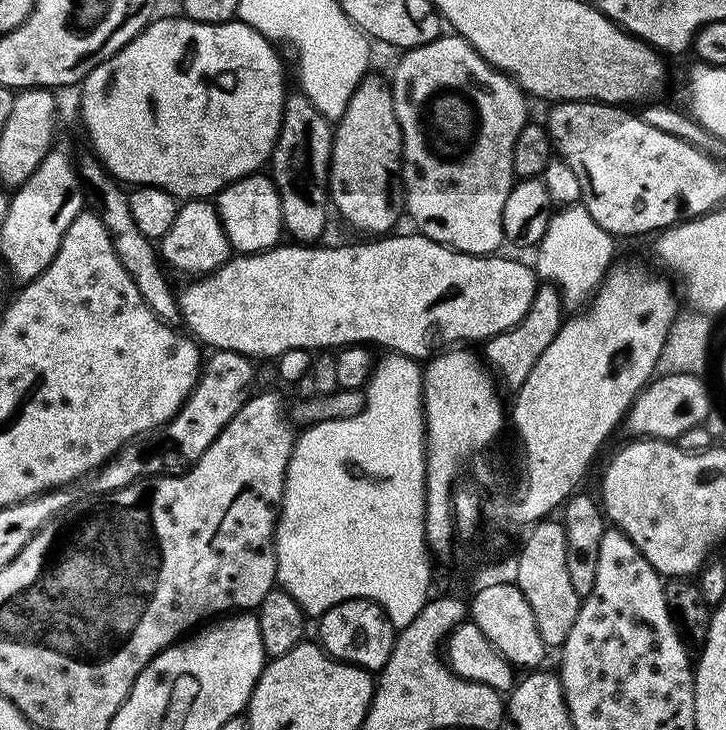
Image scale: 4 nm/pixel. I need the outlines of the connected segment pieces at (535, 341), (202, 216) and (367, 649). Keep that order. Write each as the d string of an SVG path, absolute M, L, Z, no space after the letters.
M544 282L537 287L534 302L530 302L530 310L526 310L526 314L522 314L522 318L513 328L483 341L483 359L505 389L507 389L506 387L509 390L518 389L522 386L522 382L526 382L526 378L530 378L530 370L534 370L538 358L542 358L546 346L550 346L550 342L554 342L565 319L566 309L559 288L554 284Z
M188 198L180 204L170 230L158 242L158 256L173 273L181 272L184 278L209 276L232 259L234 249L226 238L215 203L208 198Z
M350 598L346 602L338 602L338 606L330 606L330 610L319 616L318 624L318 643L329 656L365 668L373 674L379 673L380 669L386 666L398 631L382 610L382 606L366 598Z

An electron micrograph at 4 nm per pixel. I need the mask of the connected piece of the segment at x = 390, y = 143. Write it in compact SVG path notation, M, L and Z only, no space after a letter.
M365 74L358 82L358 86L354 90L354 94L350 94L350 102L346 106L346 110L342 114L342 118L335 121L334 131L332 133L332 164L328 167L328 186L330 193L330 204L333 209L340 211L340 216L352 228L357 228L360 232L368 232L364 234L388 234L393 231L392 228L403 217L406 212L406 201L404 198L404 143L402 142L402 130L398 122L398 114L394 110L394 98L392 90L387 79L383 80L380 76L372 76L373 74Z

